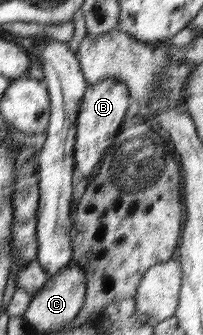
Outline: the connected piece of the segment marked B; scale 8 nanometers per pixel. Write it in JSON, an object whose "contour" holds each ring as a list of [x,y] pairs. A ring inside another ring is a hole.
{"contour":[[[113,77],[91,84],[87,94],[83,95],[82,110],[79,113],[79,134],[76,135],[76,171],[80,185],[84,185],[82,179],[96,169],[100,157],[114,144],[129,105],[129,89],[123,80]]]}

